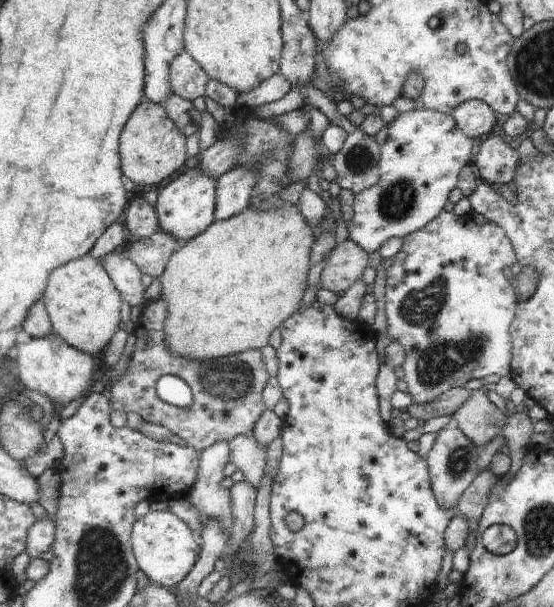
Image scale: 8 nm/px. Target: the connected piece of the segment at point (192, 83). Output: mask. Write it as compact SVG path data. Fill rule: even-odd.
M188 51L177 57L171 65L174 93L188 101L196 101L207 95L210 80L209 73Z

